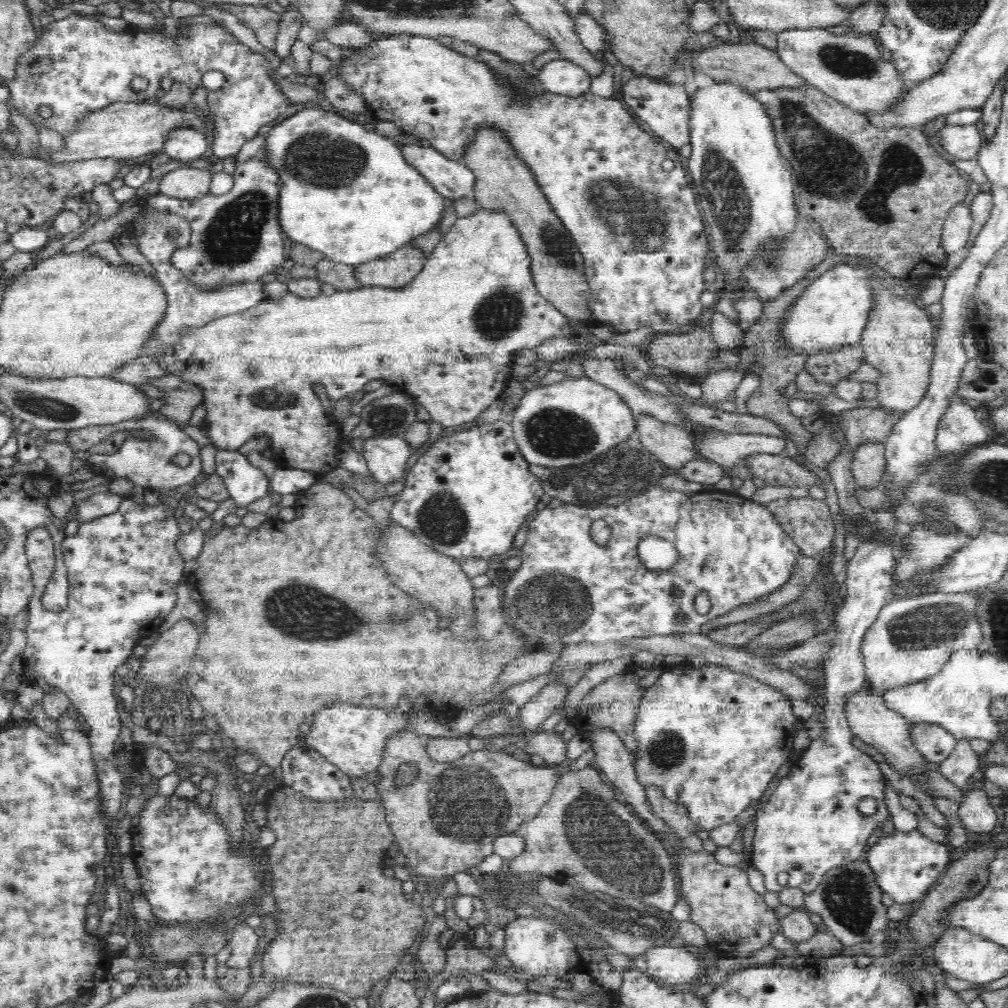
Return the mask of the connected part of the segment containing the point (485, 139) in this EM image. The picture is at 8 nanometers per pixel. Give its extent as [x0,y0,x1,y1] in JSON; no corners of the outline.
[462,127,591,320]

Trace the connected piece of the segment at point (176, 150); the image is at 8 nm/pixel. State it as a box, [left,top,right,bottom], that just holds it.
[162,128,209,164]

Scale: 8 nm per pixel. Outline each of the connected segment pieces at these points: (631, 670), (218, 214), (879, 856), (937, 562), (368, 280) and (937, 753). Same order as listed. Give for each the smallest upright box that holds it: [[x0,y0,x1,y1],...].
[[576,664,646,755],[146,148,284,288],[867,829,952,905],[892,526,968,584],[354,244,427,289],[910,722,958,765]]

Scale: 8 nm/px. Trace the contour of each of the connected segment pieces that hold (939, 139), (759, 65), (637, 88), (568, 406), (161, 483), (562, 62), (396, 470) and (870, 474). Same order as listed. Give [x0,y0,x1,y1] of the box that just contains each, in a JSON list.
[[936,124,984,160],[693,42,806,93],[622,76,691,150],[509,377,636,468],[65,411,202,492],[537,58,592,96],[360,436,413,485],[852,443,886,487]]

